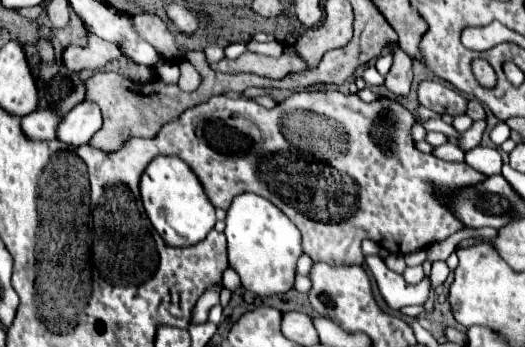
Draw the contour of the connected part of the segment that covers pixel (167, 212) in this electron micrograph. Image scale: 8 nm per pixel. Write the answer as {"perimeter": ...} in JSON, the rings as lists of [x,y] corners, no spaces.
{"perimeter":[[[156,156],[156,160],[152,160],[142,172],[140,192],[152,226],[168,246],[192,246],[204,240],[216,224],[214,206],[204,196],[200,180],[190,166],[176,156]]]}

